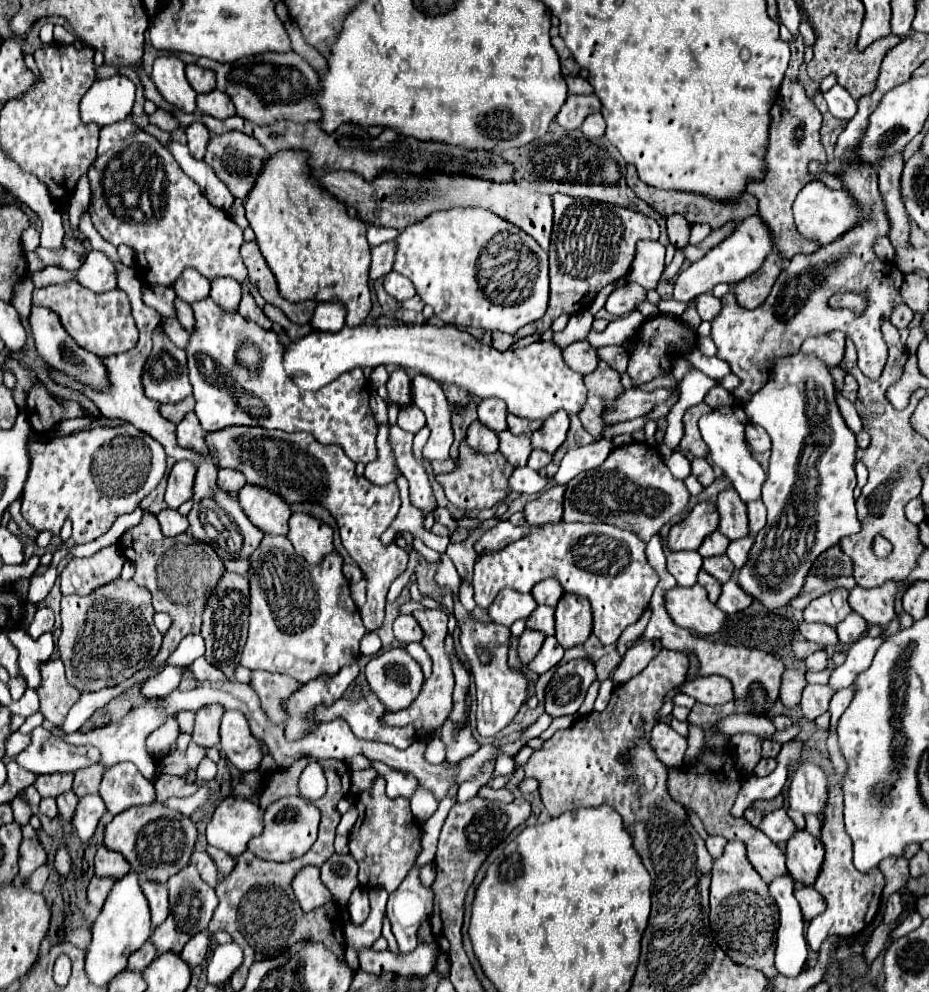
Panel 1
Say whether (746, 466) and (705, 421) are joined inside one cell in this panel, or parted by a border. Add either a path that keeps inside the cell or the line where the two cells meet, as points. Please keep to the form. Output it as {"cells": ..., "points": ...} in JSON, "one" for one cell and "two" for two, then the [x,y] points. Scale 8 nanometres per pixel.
{"cells":"one","points":[[731,450]]}

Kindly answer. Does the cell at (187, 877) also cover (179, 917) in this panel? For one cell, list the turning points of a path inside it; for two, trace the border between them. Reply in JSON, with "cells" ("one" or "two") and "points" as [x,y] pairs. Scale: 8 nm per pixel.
{"cells":"one","points":[[186,898]]}

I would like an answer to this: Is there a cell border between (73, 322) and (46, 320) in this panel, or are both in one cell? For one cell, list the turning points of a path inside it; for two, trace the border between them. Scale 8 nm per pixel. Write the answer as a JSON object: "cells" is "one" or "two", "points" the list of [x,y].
{"cells":"two","points":[[33,305],[48,307],[50,310],[58,313],[63,329],[66,329],[66,332],[82,348],[101,356],[103,359]]}

